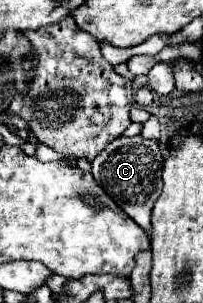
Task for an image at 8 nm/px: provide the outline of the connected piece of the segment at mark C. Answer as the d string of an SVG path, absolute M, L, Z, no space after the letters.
M119 136L109 142L105 150L91 162L95 182L143 228L151 230L151 208L161 194L161 170L165 162L165 150L157 140L145 140L143 136L127 138Z

